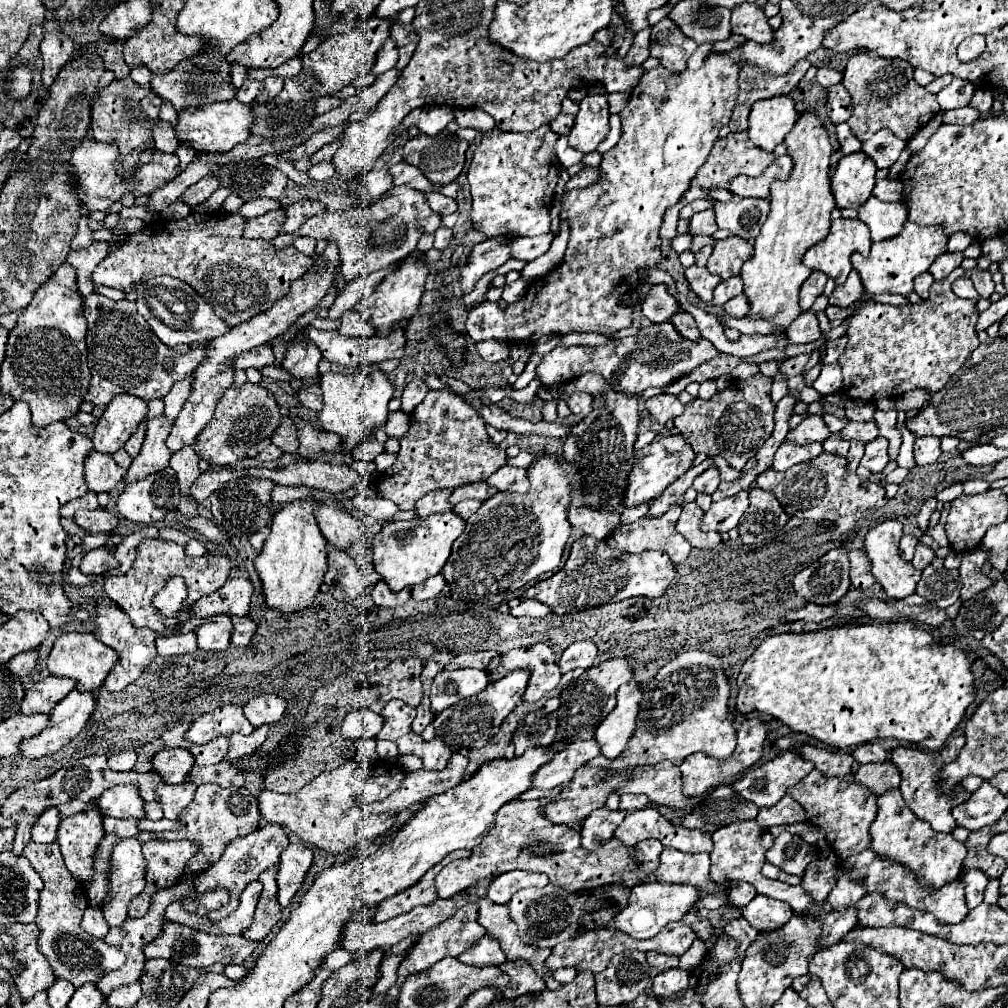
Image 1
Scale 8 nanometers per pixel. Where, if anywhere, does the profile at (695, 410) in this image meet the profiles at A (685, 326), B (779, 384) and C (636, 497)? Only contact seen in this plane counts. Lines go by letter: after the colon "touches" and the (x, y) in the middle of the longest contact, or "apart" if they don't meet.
A: apart
B: touches (770, 393)
C: touches (687, 443)

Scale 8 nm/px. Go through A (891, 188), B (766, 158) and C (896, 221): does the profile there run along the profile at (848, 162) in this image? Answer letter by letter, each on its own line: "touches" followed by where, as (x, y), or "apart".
A: touches (873, 188)
B: apart
C: touches (865, 202)

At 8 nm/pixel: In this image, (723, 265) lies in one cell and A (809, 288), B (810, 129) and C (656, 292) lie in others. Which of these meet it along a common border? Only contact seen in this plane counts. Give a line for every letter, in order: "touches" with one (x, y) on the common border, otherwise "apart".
A: apart
B: touches (748, 259)
C: apart

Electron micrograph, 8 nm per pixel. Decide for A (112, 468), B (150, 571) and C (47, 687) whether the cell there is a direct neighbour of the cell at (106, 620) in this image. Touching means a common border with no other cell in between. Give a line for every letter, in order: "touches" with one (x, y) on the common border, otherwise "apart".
A: apart
B: touches (130, 617)
C: apart

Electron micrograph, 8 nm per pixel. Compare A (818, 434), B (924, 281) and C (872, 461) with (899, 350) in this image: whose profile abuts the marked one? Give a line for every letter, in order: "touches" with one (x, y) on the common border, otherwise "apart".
A: apart
B: touches (929, 290)
C: apart

